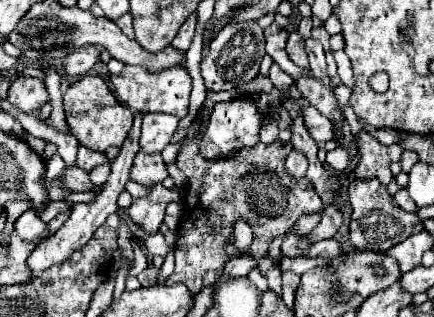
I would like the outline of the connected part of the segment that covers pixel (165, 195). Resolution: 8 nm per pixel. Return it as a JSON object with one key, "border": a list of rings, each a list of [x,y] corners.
{"border":[[[163,184],[149,188],[145,198],[133,200],[129,208],[131,220],[141,226],[147,234],[157,234],[159,226],[165,218],[165,208],[173,200],[183,200],[184,192],[181,189],[167,189]]]}

